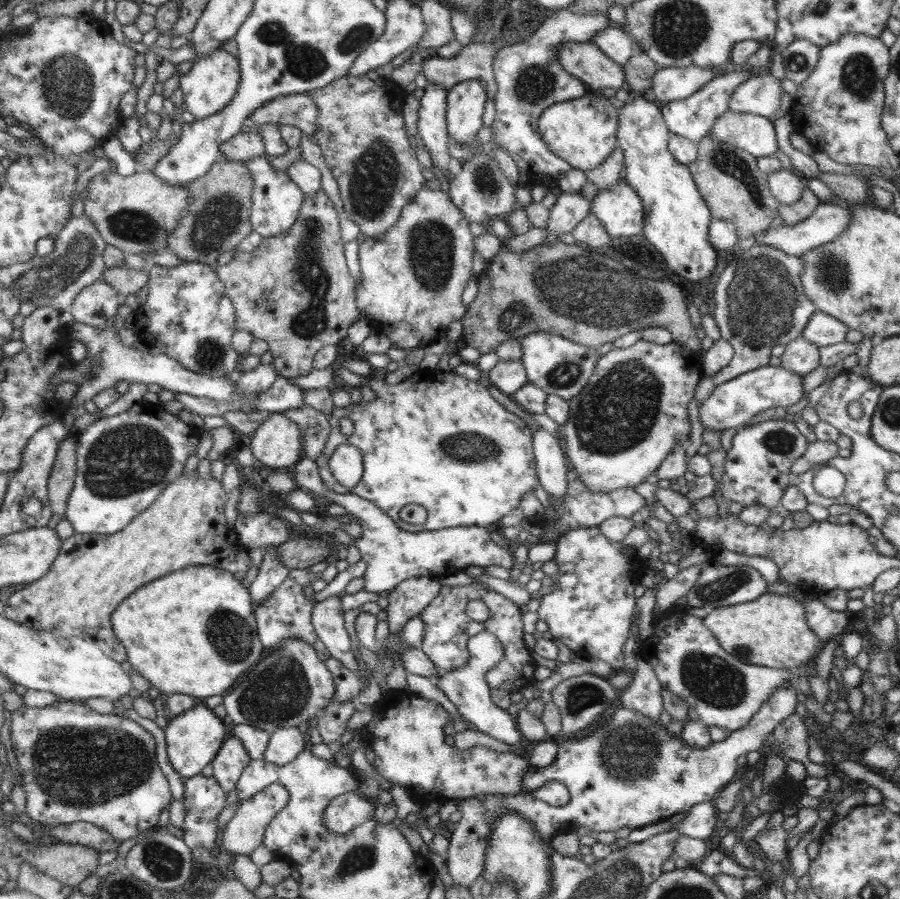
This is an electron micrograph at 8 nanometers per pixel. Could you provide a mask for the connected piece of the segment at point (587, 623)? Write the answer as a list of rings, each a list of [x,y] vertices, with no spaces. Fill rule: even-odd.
[[[597,527],[566,530],[559,537],[556,546],[553,561],[558,565],[560,572],[557,586],[542,595],[540,607],[536,612],[543,635],[560,640],[576,656],[607,662],[614,670],[625,669],[622,647],[630,633],[634,610],[637,609],[634,588],[640,582],[641,574],[649,568],[648,561],[643,561],[636,554],[635,557],[625,556],[622,554],[624,544],[608,540],[606,536],[600,534]]]

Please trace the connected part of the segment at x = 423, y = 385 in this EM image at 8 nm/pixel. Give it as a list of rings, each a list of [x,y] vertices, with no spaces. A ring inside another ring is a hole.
[[[377,369],[377,372],[371,376],[371,379],[367,381],[373,392],[375,392],[375,399],[373,401],[360,401],[359,403],[350,403],[348,406],[334,407],[332,411],[332,416],[329,418],[329,423],[331,424],[331,435],[326,441],[325,449],[319,454],[317,461],[318,473],[322,478],[322,481],[328,485],[330,491],[336,493],[352,493],[356,496],[366,499],[366,501],[374,503],[378,506],[378,509],[382,513],[390,516],[392,521],[402,529],[410,533],[418,533],[419,531],[430,531],[430,530],[439,530],[446,528],[453,528],[456,526],[480,526],[486,528],[498,520],[502,520],[505,515],[508,515],[510,511],[515,510],[520,506],[520,500],[524,494],[532,494],[534,488],[538,485],[539,480],[537,479],[535,458],[533,453],[532,446],[532,433],[530,427],[526,425],[526,422],[518,417],[518,415],[509,412],[504,406],[502,406],[502,401],[494,399],[490,392],[488,391],[488,384],[485,381],[473,381],[466,379],[454,371],[422,371],[417,372],[411,377],[407,377],[400,384],[390,385],[384,382],[387,373],[384,369]],[[347,416],[352,420],[354,424],[354,433],[350,436],[342,435],[339,429],[340,418]],[[350,443],[352,446],[356,446],[358,450],[362,453],[363,456],[363,476],[361,477],[360,482],[356,484],[352,489],[346,489],[346,487],[340,485],[334,475],[330,471],[329,467],[329,458],[332,456],[332,453],[336,450],[336,447],[339,444]],[[406,504],[418,504],[426,508],[428,512],[428,519],[424,524],[406,524],[400,520],[398,512],[402,506]]]

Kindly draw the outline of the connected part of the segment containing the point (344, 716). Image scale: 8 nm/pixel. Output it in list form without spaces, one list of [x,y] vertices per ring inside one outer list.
[[[352,701],[329,703],[321,710],[313,721],[316,730],[322,736],[322,743],[330,744],[339,740],[345,733],[347,721],[355,711]]]

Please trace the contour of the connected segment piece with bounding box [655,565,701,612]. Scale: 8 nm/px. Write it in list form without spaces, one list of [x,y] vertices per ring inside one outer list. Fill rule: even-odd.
[[[691,565],[680,569],[672,579],[666,578],[664,583],[656,590],[656,607],[658,611],[666,611],[678,598],[686,596],[688,591],[695,585],[701,573],[700,565]]]

